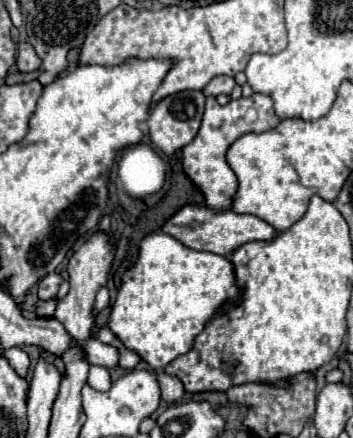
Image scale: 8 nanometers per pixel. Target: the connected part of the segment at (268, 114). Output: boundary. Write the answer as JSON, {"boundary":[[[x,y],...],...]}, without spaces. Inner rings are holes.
{"boundary":[[[255,93],[253,97],[245,99],[241,97],[239,101],[231,101],[229,105],[221,107],[215,97],[207,97],[207,107],[203,113],[203,121],[201,121],[201,129],[197,133],[197,137],[183,149],[185,157],[183,157],[183,165],[185,165],[185,173],[189,175],[189,179],[203,191],[205,195],[205,203],[213,209],[229,209],[231,207],[231,195],[237,189],[237,177],[231,171],[231,167],[225,161],[225,151],[227,147],[239,139],[243,133],[261,133],[267,129],[273,129],[281,119],[277,117],[275,109],[273,109],[273,99],[269,95],[263,93]],[[257,109],[257,119],[255,121],[245,121],[245,115]]]}

